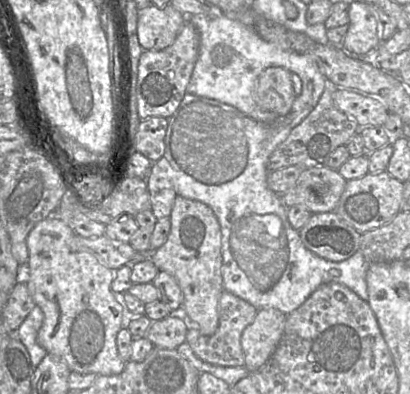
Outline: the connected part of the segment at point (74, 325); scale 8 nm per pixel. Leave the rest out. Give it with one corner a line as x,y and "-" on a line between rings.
56,215
35,225
27,237
28,261
23,279
37,306
44,314
38,339
48,353
58,356
71,371
111,376
120,374
126,364
118,353
116,337
119,330
127,327
127,312
123,306
123,294
113,292
111,283
115,270
104,266
91,252
77,248
76,234
71,227

